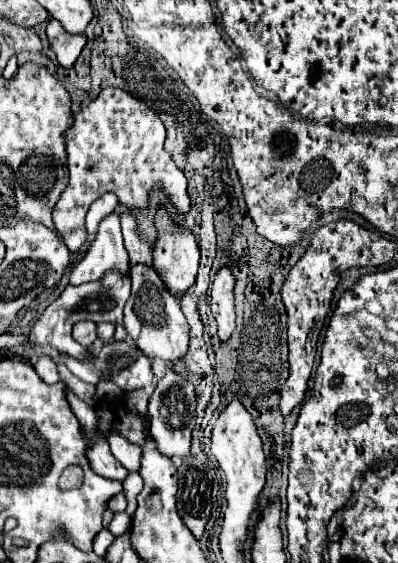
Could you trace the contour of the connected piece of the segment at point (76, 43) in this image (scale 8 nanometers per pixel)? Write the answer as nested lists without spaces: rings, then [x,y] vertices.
[[[50,20],[46,26],[46,36],[50,40],[50,48],[56,54],[56,60],[62,68],[71,68],[76,62],[76,58],[80,56],[84,44],[86,44],[86,36],[84,34],[68,34],[64,32],[64,28],[60,26],[58,20]]]

